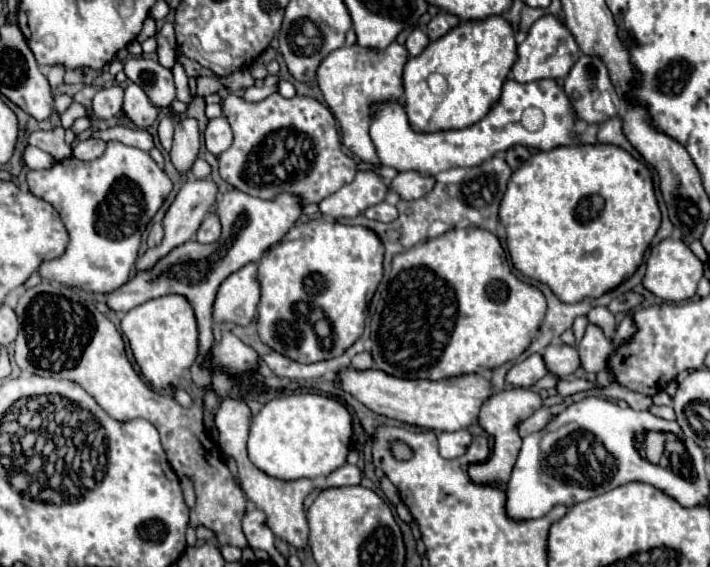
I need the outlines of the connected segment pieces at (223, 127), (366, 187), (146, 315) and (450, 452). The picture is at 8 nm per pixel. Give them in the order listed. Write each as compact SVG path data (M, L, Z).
M223 116L209 120L205 128L205 146L211 154L219 156L221 152L225 152L231 146L231 140L233 140L233 134Z
M357 172L351 184L341 186L337 192L319 202L319 212L333 220L359 216L365 208L383 202L389 192L383 178L373 172Z
M167 294L153 298L141 306L135 306L121 320L121 332L129 338L133 356L143 376L153 384L155 390L177 388L183 370L197 358L197 322L191 304L179 294Z
M467 430L455 432L439 432L439 454L443 458L457 458L463 456L471 444L473 436Z

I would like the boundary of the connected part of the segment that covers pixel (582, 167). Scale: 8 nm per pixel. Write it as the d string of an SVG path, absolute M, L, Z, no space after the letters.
M575 144L575 146L557 146L549 152L537 152L517 172L513 172L509 186L507 186L507 192L501 200L499 220L507 228L507 248L509 248L513 266L521 274L547 284L561 302L573 304L573 302L581 302L585 298L599 298L605 292L617 288L627 278L631 278L631 274L635 274L635 270L643 262L645 250L649 248L649 244L651 244L651 240L661 224L661 210L657 204L657 196L655 196L653 176L643 162L635 160L627 150L623 150L621 146L615 146L615 144Z

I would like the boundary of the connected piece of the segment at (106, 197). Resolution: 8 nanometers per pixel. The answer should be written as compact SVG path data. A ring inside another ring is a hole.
M111 140L107 144L107 150L101 158L97 160L77 160L77 158L67 158L61 162L55 162L47 170L29 170L27 172L27 184L29 190L47 200L61 216L67 232L69 232L69 246L65 254L57 260L43 262L39 266L41 278L45 278L51 284L61 284L67 288L77 288L83 292L93 292L93 294L109 294L121 288L129 280L131 268L137 260L139 244L141 244L141 224L145 220L145 226L151 222L155 212L161 208L163 200L171 192L171 180L167 174L155 164L155 160L149 156L149 152L143 152L139 148L125 146L121 142Z

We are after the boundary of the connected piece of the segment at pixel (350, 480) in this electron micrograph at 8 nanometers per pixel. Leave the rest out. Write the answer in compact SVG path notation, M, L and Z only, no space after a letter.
M343 464L335 472L331 472L325 482L321 482L319 488L329 488L329 486L355 486L361 482L361 470L353 464Z

